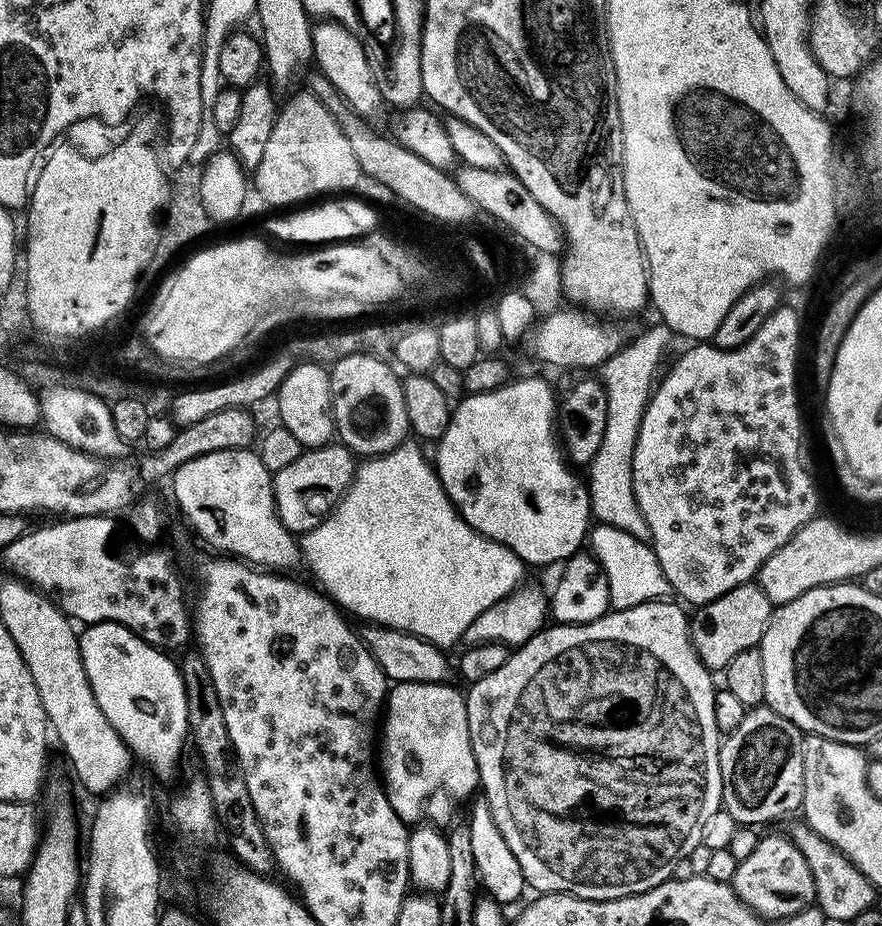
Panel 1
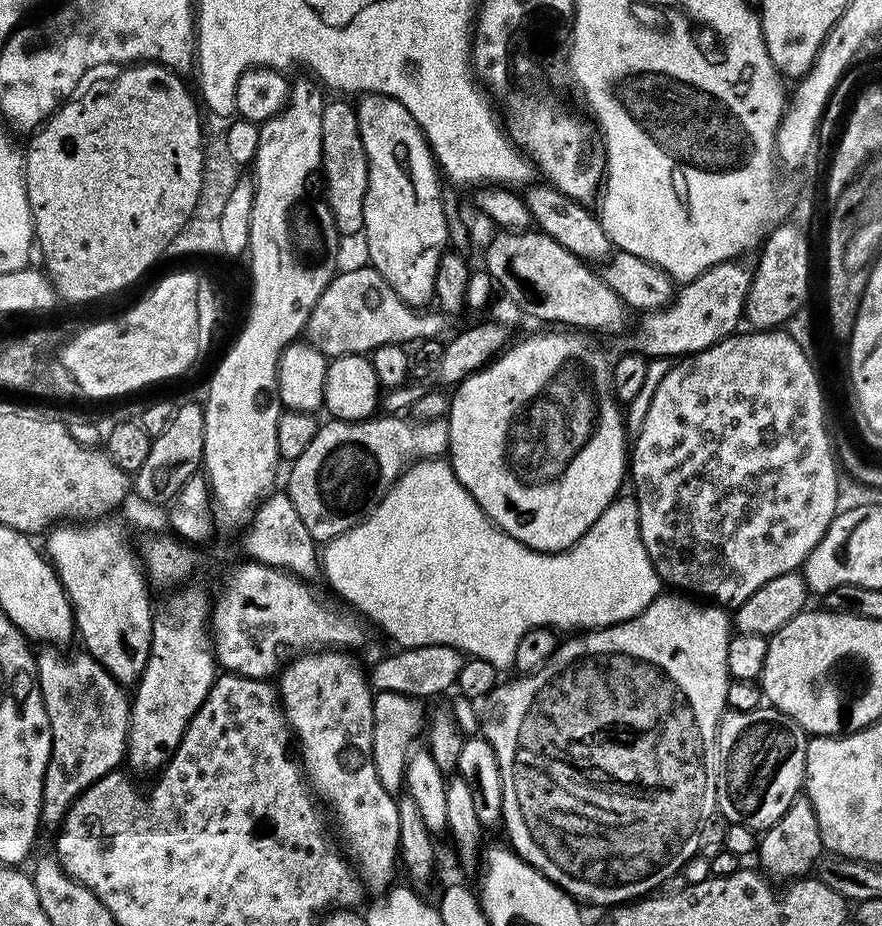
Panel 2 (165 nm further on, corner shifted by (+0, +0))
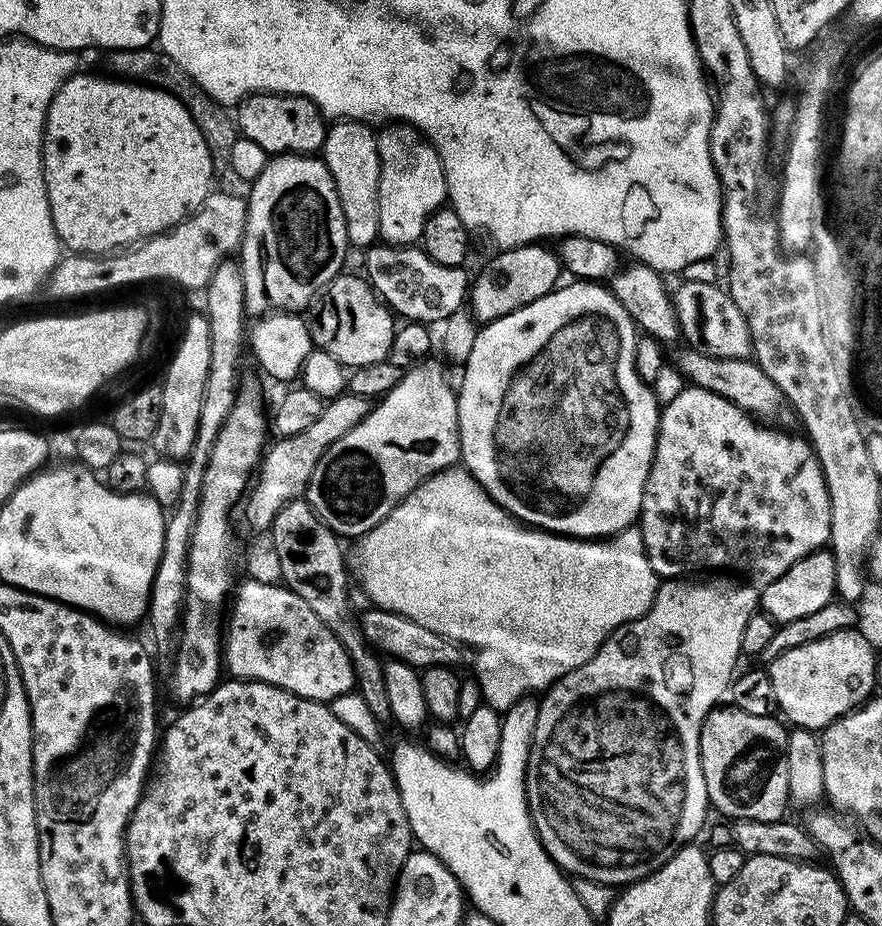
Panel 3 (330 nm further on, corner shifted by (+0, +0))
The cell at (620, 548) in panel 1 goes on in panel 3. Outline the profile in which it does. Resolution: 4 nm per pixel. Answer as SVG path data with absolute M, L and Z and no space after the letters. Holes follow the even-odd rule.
M449 470L434 474L428 480L424 480L416 489L406 497L401 504L394 506L374 530L359 537L360 544L360 580L364 583L364 592L372 599L371 603L377 608L385 608L391 612L402 614L411 618L413 622L419 622L426 626L426 630L434 630L434 634L442 634L451 640L457 640L465 649L476 651L475 679L480 682L480 694L483 703L489 704L495 712L501 714L508 712L514 702L518 702L523 696L543 693L555 680L570 674L570 670L578 670L602 645L604 639L618 626L646 614L652 606L652 600L656 596L658 577L650 566L648 555L644 549L644 539L639 527L623 528L615 536L600 538L573 538L561 536L554 532L533 530L525 526L516 517L504 511L486 494L486 490L467 470Z

